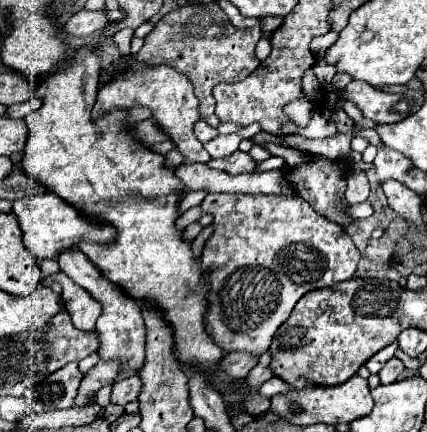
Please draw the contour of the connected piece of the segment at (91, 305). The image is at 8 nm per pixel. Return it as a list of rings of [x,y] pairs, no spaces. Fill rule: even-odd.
[[[63,272],[47,276],[41,284],[51,284],[51,282],[61,284],[63,304],[65,304],[65,310],[69,312],[69,316],[71,316],[73,326],[77,330],[83,330],[83,332],[93,332],[95,322],[101,314],[101,304],[97,300],[93,300],[93,296],[85,288],[81,288],[73,280],[69,280],[69,276],[65,276]]]

